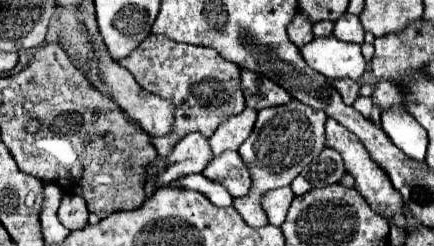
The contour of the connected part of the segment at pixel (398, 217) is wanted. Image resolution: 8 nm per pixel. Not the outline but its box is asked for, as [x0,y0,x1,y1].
[326,118,406,230]

